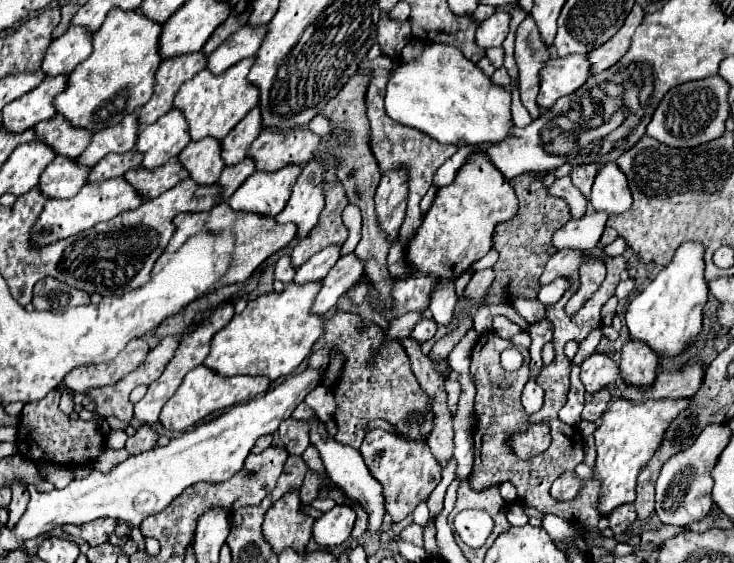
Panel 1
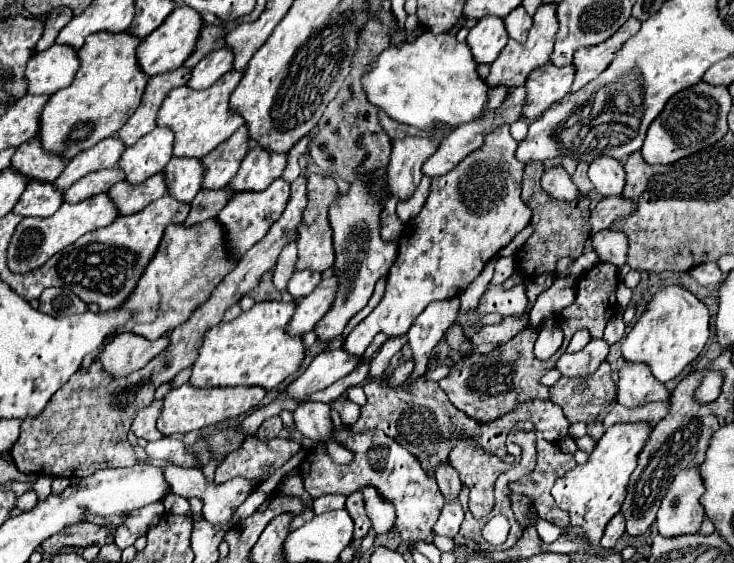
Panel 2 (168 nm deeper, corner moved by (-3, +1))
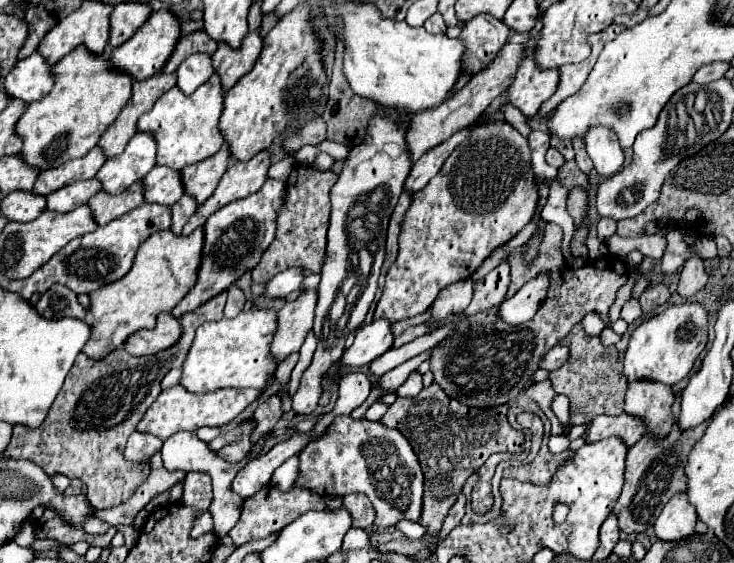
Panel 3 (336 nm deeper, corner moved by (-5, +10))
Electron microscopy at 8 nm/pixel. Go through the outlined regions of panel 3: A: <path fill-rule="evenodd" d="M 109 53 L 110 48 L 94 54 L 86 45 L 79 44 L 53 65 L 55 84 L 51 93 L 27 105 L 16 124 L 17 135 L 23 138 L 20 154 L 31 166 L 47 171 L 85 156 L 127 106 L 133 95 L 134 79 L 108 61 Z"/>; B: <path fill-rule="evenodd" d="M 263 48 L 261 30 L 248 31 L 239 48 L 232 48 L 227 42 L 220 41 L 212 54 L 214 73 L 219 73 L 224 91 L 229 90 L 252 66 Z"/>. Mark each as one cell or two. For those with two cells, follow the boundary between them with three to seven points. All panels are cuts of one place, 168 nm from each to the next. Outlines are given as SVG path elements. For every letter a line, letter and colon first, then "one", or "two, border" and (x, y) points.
A: one
B: one

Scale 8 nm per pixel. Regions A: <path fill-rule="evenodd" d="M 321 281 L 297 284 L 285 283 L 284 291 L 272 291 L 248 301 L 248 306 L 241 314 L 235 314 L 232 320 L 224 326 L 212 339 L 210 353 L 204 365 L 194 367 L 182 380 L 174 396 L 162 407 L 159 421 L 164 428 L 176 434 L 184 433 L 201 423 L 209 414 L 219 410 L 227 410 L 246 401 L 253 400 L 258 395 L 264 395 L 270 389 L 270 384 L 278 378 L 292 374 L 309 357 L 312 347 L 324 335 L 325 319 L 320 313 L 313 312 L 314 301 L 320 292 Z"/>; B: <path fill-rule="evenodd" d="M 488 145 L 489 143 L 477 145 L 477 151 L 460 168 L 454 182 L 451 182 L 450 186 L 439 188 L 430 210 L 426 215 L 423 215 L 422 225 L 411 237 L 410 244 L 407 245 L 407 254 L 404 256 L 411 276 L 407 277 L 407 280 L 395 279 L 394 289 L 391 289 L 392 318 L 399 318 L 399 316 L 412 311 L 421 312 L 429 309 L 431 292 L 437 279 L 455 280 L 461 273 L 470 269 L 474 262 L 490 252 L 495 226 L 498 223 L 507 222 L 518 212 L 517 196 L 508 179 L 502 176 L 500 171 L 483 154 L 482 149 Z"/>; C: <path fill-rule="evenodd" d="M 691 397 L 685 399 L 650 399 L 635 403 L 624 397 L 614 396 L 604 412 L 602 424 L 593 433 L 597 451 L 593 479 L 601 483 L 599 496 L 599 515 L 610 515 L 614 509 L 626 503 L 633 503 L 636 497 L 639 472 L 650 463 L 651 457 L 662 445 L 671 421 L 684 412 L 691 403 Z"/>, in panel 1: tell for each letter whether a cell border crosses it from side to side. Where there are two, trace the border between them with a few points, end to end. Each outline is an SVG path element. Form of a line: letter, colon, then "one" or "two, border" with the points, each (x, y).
A: two, border (204, 366), (215, 370), (219, 374), (263, 374), (273, 380)
B: one
C: one

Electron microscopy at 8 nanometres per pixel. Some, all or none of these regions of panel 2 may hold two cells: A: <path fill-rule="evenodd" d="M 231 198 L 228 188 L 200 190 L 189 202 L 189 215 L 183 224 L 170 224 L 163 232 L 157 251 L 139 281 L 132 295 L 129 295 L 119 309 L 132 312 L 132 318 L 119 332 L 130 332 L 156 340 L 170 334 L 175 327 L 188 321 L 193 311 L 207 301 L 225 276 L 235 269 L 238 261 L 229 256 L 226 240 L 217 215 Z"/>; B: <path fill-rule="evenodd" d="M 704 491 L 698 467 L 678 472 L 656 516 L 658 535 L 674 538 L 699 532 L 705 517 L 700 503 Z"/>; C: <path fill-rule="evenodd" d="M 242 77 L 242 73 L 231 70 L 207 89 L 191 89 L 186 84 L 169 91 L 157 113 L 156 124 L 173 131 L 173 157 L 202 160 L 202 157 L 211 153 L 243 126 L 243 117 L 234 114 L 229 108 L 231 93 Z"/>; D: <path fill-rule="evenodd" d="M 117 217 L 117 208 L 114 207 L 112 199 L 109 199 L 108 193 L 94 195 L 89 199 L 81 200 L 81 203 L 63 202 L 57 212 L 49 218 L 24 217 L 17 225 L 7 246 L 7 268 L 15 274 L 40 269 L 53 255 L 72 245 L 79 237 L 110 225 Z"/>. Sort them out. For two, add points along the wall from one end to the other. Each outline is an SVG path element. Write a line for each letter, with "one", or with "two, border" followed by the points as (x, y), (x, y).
A: two, border (215, 218), (207, 218), (192, 225), (182, 224)
B: one
C: one
D: one

